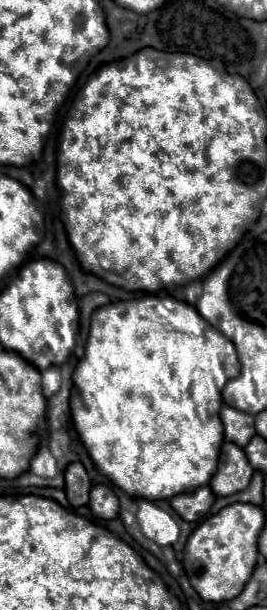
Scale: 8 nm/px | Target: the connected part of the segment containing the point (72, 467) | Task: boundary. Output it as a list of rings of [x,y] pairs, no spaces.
[[[73,462],[65,470],[65,494],[73,508],[85,506],[89,502],[91,482],[81,462]]]

